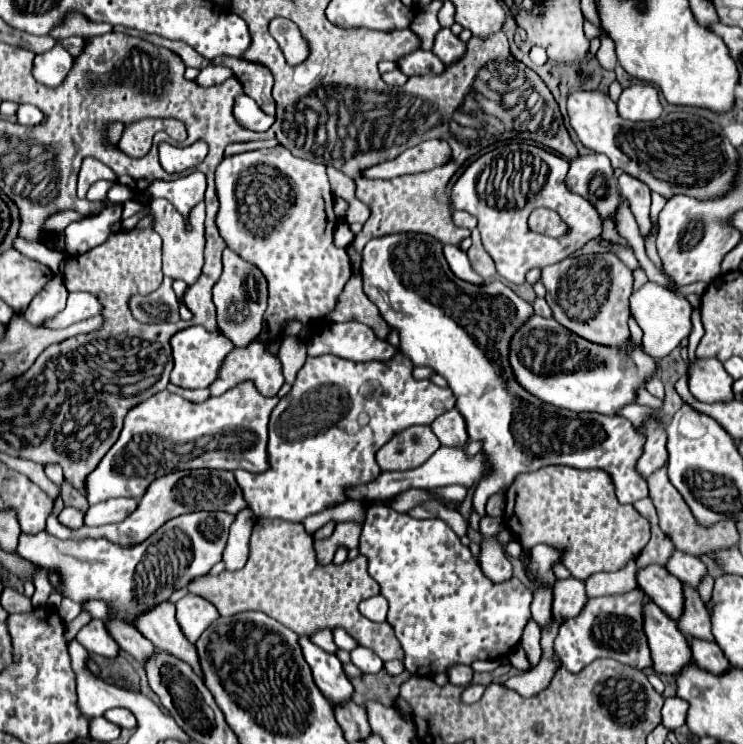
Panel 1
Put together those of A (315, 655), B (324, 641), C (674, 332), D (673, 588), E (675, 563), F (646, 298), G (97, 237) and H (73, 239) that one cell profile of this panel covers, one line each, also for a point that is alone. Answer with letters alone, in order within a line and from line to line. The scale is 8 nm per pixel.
A
B
C F
D
E
G H

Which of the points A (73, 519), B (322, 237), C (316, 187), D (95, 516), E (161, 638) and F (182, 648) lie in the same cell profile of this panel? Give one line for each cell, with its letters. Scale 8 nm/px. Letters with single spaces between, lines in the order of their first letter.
A
B C
D
E F

